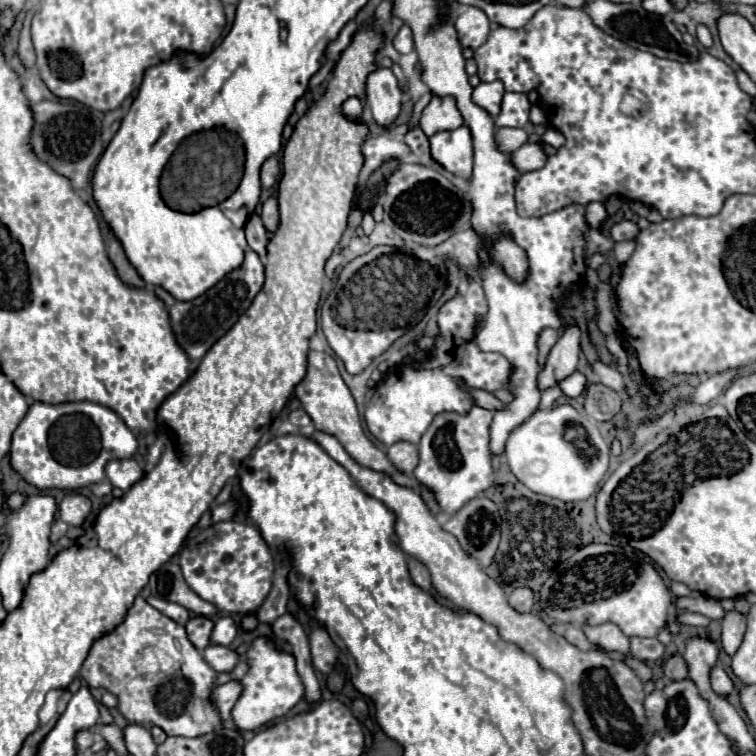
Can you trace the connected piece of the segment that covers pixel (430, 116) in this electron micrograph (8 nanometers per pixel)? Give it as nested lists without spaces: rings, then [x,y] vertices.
[[[432,96],[430,104],[420,114],[420,128],[424,130],[424,134],[428,138],[434,136],[436,132],[456,130],[460,126],[462,126],[462,118],[460,118],[460,112],[456,110],[456,104],[452,102],[452,98]]]

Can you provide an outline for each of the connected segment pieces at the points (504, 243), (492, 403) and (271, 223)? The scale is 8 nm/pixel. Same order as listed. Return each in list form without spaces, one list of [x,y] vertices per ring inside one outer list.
[[[506,236],[500,238],[494,244],[492,254],[494,254],[496,262],[506,270],[506,274],[510,274],[514,280],[524,280],[526,278],[526,272],[528,272],[526,254],[510,238],[506,238]]]
[[[474,390],[474,392],[472,392],[472,398],[474,398],[474,402],[476,402],[480,408],[486,408],[486,410],[492,410],[492,412],[504,410],[504,404],[502,404],[494,394],[488,394],[488,392],[484,392],[484,390]]]
[[[270,196],[270,198],[262,204],[260,218],[262,218],[262,222],[264,222],[264,226],[266,226],[268,232],[276,230],[276,226],[278,226],[278,202],[276,202],[274,196]]]

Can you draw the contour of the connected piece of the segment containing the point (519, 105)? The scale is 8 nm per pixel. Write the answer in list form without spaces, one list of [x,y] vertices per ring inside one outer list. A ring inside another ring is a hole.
[[[512,92],[504,94],[500,114],[496,116],[496,126],[524,128],[528,124],[528,112],[530,112],[530,102],[524,94],[512,94]]]

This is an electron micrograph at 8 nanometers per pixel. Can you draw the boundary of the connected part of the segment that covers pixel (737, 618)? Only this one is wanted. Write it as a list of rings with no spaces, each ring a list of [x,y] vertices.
[[[726,612],[722,620],[722,648],[728,656],[734,656],[740,648],[746,632],[746,616],[740,612]]]

